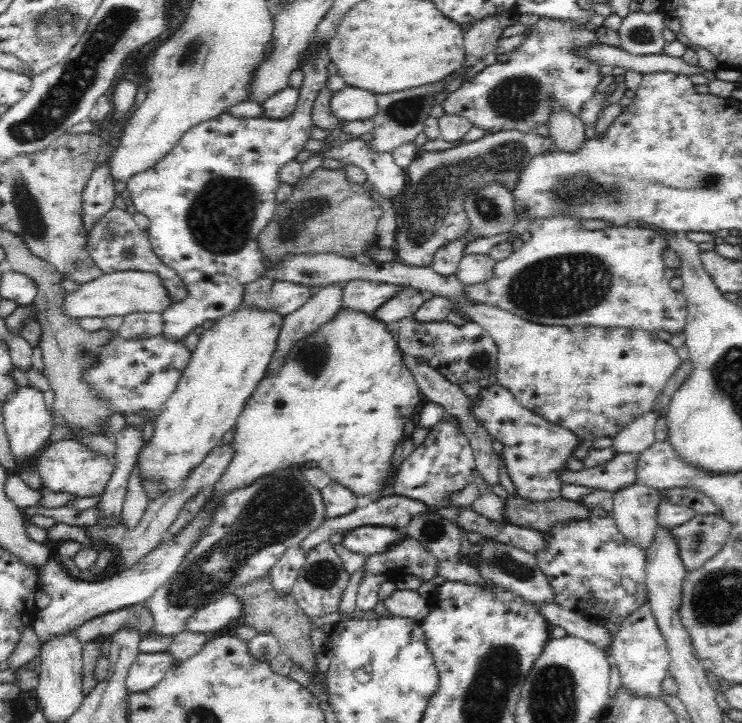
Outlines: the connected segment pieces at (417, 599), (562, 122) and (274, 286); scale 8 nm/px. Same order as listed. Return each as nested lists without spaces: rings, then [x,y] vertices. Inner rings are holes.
[[[396,589],[392,596],[384,598],[383,604],[393,617],[421,621],[428,614],[427,600],[418,591]]]
[[[556,107],[549,118],[549,129],[555,150],[575,153],[585,141],[584,124],[580,117]]]
[[[266,276],[244,287],[246,308],[274,312],[283,317],[301,308],[311,297],[311,290],[307,286]]]

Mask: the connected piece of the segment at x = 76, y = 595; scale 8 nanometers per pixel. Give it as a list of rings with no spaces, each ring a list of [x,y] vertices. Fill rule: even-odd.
[[[202,508],[200,514],[196,516],[196,520],[185,526],[177,537],[173,539],[166,537],[155,551],[147,554],[141,561],[138,561],[138,564],[128,570],[123,570],[114,577],[104,578],[103,581],[79,581],[72,578],[60,559],[49,555],[39,572],[38,584],[40,590],[50,594],[51,601],[45,608],[38,609],[32,624],[36,637],[38,637],[38,652],[41,652],[41,648],[54,637],[74,633],[78,626],[88,622],[91,618],[138,603],[142,604],[147,598],[150,598],[154,591],[158,590],[174,574],[176,568],[180,566],[184,554],[192,546],[192,542],[198,542],[202,528],[206,528],[210,522],[209,514]]]

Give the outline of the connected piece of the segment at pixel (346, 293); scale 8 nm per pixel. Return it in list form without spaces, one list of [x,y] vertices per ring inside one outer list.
[[[350,280],[341,285],[342,310],[363,314],[374,313],[385,301],[399,291],[398,285],[370,280]]]

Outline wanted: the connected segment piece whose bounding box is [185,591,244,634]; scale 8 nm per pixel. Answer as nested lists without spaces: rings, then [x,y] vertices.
[[[239,591],[232,594],[224,594],[222,598],[208,603],[188,617],[185,630],[204,634],[217,632],[233,620],[243,616],[244,603]]]

